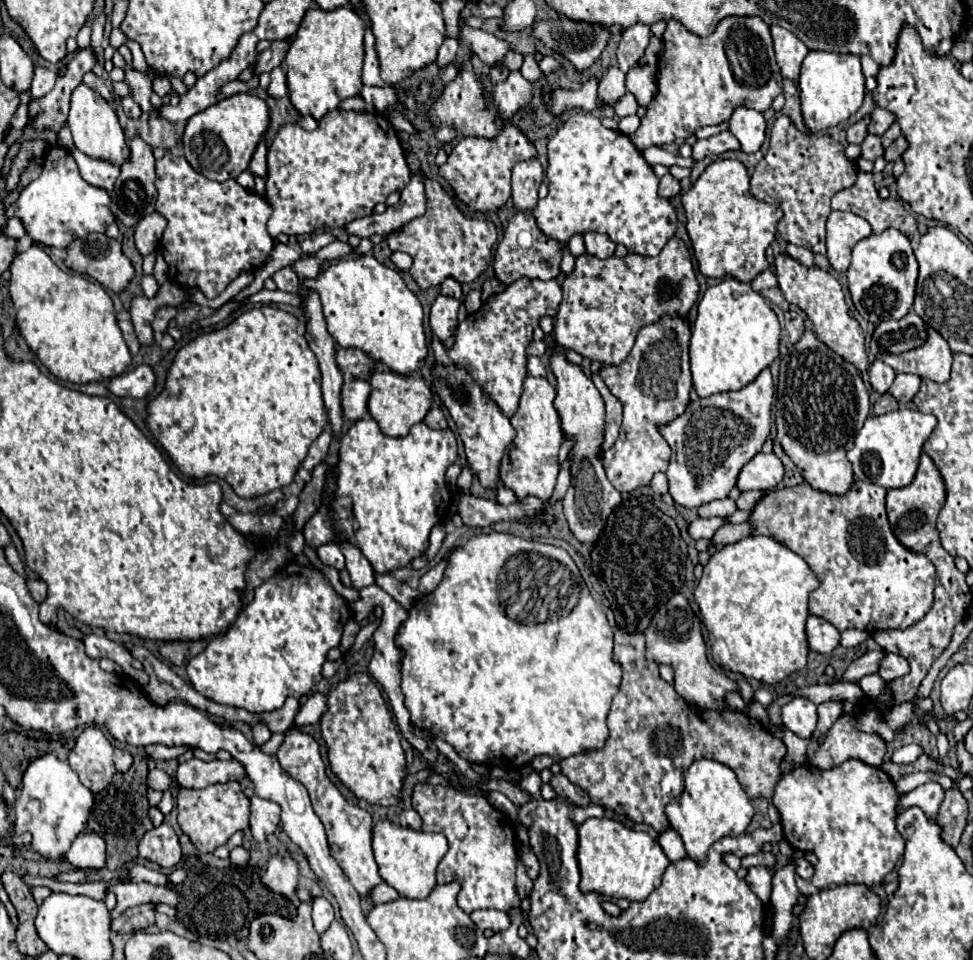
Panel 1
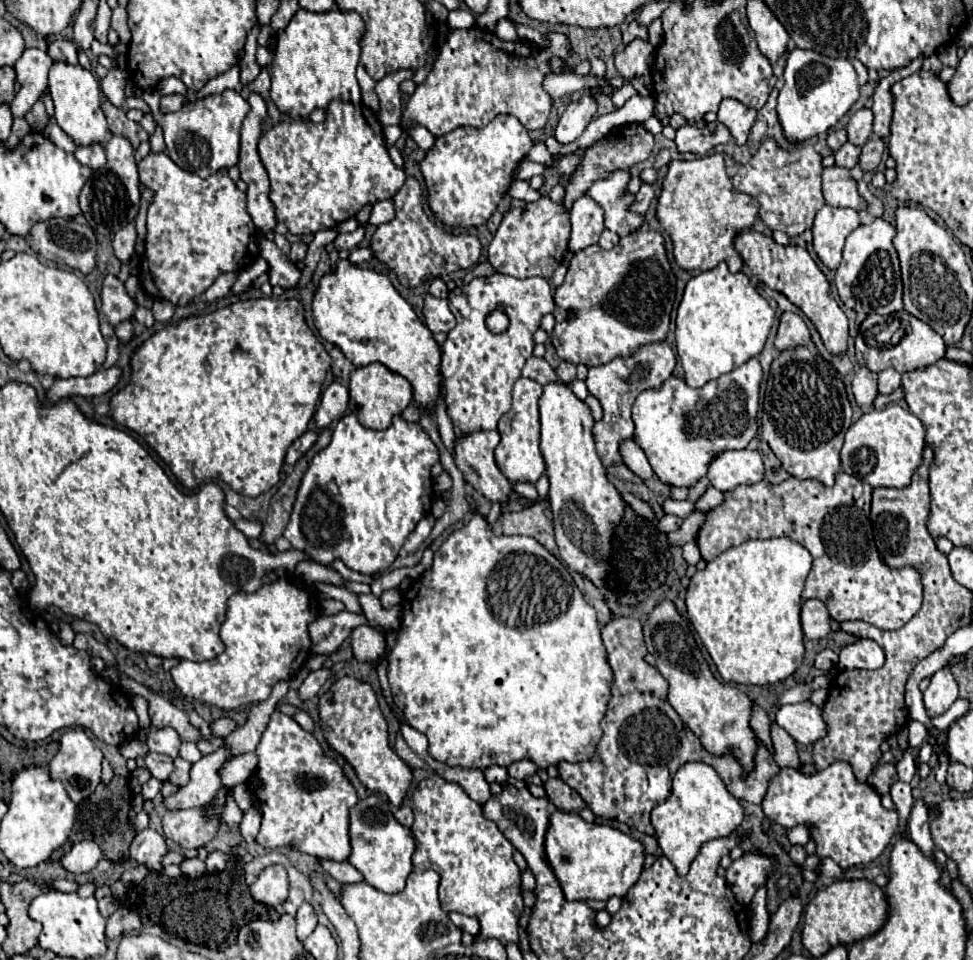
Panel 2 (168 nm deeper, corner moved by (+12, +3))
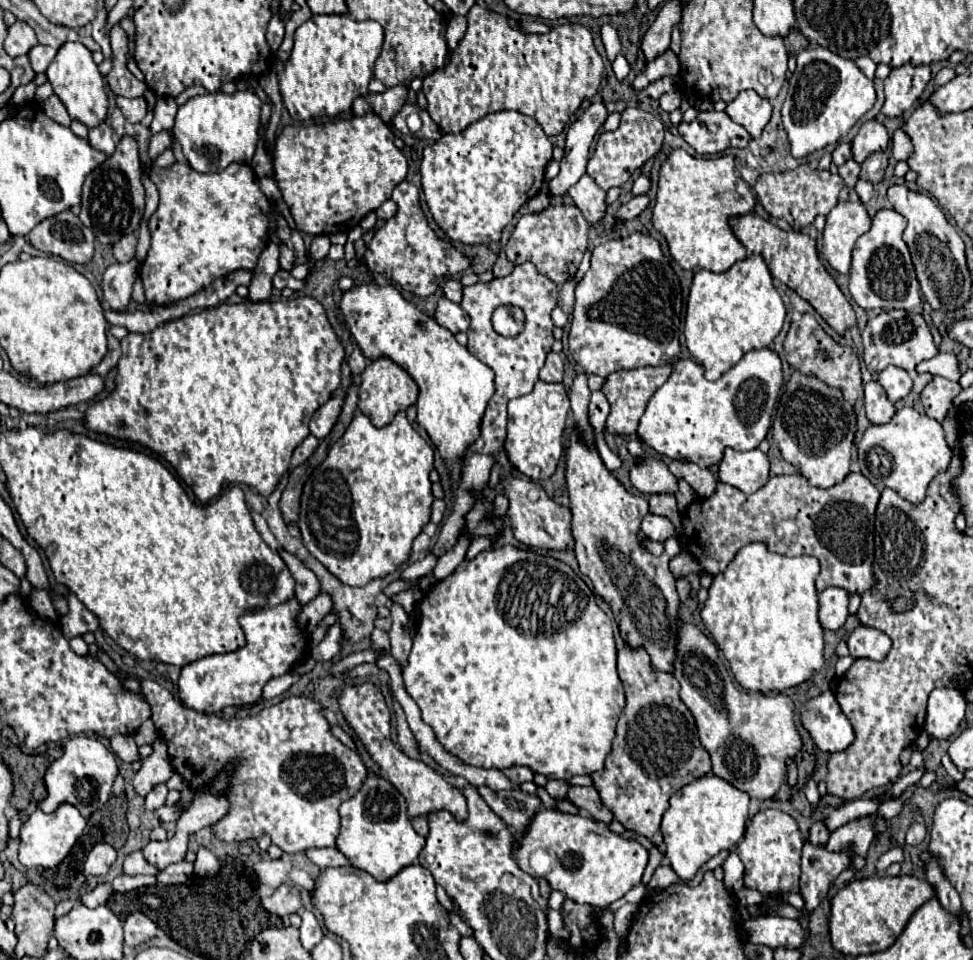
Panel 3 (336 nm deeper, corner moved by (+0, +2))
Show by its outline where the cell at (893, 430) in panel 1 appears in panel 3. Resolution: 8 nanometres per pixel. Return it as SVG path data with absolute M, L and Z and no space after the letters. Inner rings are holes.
M902 407L900 411L896 411L892 421L886 425L870 425L866 429L866 433L862 435L862 441L858 443L858 463L860 463L862 475L878 491L882 491L884 487L890 487L892 491L896 491L900 497L904 497L910 503L922 503L926 499L926 489L928 489L930 481L940 471L948 469L950 459L952 459L952 449L946 443L946 433L944 433L942 425L936 419L922 415L912 407Z

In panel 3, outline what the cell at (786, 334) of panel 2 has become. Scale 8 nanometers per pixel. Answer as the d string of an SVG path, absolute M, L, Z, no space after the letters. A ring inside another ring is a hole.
M800 315L792 319L788 335L784 339L784 359L790 363L792 369L800 371L802 375L812 375L824 381L832 389L842 389L844 401L856 405L864 399L864 387L860 377L860 359L852 347L836 343L814 319L814 315Z

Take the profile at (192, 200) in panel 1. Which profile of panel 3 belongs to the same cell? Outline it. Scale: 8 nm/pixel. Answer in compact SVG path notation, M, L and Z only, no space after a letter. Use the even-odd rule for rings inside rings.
M174 163L168 169L152 167L150 181L158 187L160 203L148 221L150 251L140 269L144 295L148 305L166 305L198 293L216 277L224 277L238 269L254 269L260 253L270 241L270 213L274 211L266 195L258 187L258 179L250 165L232 163L220 173L198 173L190 165Z

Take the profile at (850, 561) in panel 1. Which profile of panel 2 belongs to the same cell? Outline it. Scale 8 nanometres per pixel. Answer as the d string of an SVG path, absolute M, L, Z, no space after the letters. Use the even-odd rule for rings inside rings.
M844 472L836 476L836 484L832 488L826 488L818 480L798 480L792 476L780 484L770 484L766 480L760 480L756 484L740 484L732 492L726 492L724 504L708 512L708 520L700 528L696 542L700 546L702 558L710 562L720 552L738 546L746 540L752 538L768 540L788 536L790 540L802 544L814 558L812 572L808 574L806 588L802 592L802 602L812 598L824 602L830 618L836 622L864 620L882 630L898 630L922 608L922 578L916 568L890 568L882 560L874 544L872 524L868 520L870 494L872 494L870 484Z

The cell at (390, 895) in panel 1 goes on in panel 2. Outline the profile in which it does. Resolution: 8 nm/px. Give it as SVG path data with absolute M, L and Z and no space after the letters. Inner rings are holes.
M320 860L320 866L322 866L324 872L328 872L332 878L336 878L342 884L364 882L364 876L352 864L336 864L336 862L330 862L330 860Z

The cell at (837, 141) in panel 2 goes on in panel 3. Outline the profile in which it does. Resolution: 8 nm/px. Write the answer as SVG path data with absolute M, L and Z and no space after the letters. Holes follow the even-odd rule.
M840 143L840 145L832 151L832 163L836 163L838 167L844 165L850 157L852 157L852 153L850 153L850 143Z

